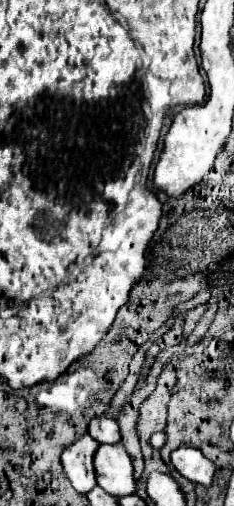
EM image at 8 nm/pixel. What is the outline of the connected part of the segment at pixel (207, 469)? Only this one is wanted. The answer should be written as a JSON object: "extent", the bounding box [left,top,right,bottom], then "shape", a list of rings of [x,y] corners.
{"extent":[170,446,218,488],"shape":[[[180,446],[178,450],[172,452],[170,460],[176,466],[176,470],[194,484],[204,484],[206,488],[212,486],[218,466],[212,460],[208,460],[198,448]]]}

